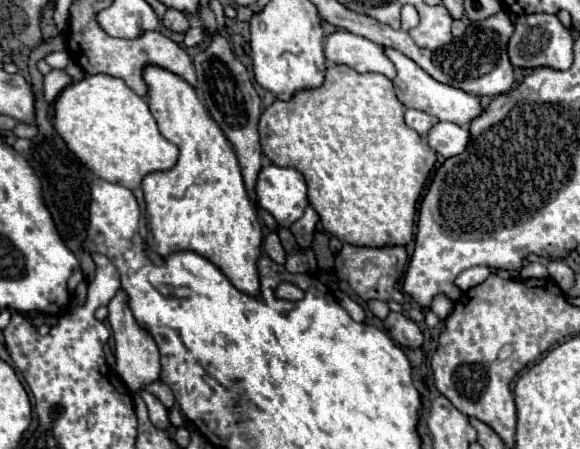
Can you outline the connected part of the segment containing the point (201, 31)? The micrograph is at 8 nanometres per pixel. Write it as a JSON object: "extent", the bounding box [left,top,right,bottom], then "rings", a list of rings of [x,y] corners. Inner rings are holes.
{"extent":[185,26,207,46],"rings":[[[201,26],[201,28],[191,28],[187,30],[185,34],[185,46],[197,46],[199,42],[203,42],[207,36],[207,28]]]}

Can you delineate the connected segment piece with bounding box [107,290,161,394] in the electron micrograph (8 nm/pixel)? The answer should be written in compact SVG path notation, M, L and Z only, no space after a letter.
M119 290L113 300L109 302L109 324L111 325L114 341L115 341L115 372L123 378L123 382L127 384L127 388L137 394L145 384L151 384L155 380L159 380L159 372L161 372L161 364L159 364L159 348L155 344L155 340L151 338L151 334L141 328L137 324L137 320L133 318L133 312L129 308L127 302L127 294L125 290Z

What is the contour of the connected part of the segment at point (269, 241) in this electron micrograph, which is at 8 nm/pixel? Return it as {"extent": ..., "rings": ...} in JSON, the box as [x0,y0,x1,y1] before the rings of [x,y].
{"extent":[263,232,285,264],"rings":[[[271,232],[271,234],[265,238],[263,248],[265,248],[267,256],[269,256],[273,262],[285,264],[285,250],[283,250],[283,246],[281,246],[281,242],[279,242],[279,236],[277,236],[277,234],[273,234],[273,232]]]}

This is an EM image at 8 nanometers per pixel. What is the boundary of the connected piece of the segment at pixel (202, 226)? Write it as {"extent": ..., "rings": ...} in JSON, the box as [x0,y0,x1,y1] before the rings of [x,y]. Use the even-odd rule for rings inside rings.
{"extent":[143,66,263,296],"rings":[[[147,66],[143,72],[143,78],[149,86],[149,108],[151,114],[155,116],[161,134],[173,142],[179,148],[179,160],[177,164],[167,170],[167,172],[153,172],[143,178],[143,192],[145,204],[147,206],[147,218],[149,218],[149,229],[147,239],[153,238],[153,254],[163,260],[171,256],[173,252],[189,250],[195,252],[227,274],[231,284],[239,288],[241,292],[249,296],[259,294],[259,274],[257,274],[257,260],[261,256],[261,242],[263,242],[263,226],[257,218],[257,210],[253,202],[247,196],[243,178],[241,178],[241,168],[237,162],[237,154],[233,146],[227,142],[219,126],[209,118],[205,104],[197,96],[197,92],[179,76],[157,68],[157,66]]]}

